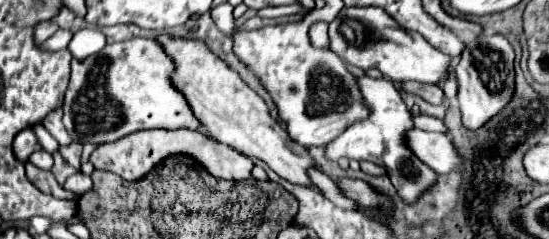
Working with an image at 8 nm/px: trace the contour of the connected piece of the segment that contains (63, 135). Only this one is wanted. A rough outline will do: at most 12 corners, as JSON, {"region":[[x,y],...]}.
{"region":[[63,108],[46,116],[42,125],[58,141],[72,140],[62,123]]}

